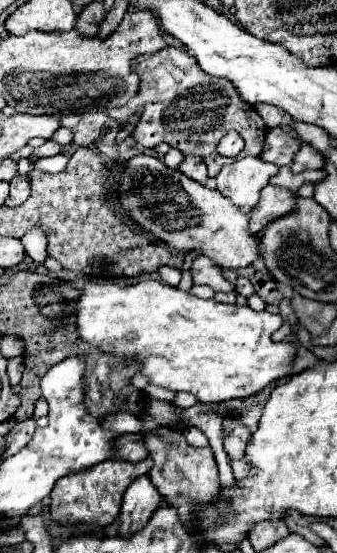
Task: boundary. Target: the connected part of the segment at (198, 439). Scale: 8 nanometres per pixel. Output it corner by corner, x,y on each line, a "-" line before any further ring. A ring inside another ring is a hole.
186,427
186,429
182,429
182,433
188,439
188,443
194,445
194,447
206,447
208,445
206,435
200,429
196,429
196,427

